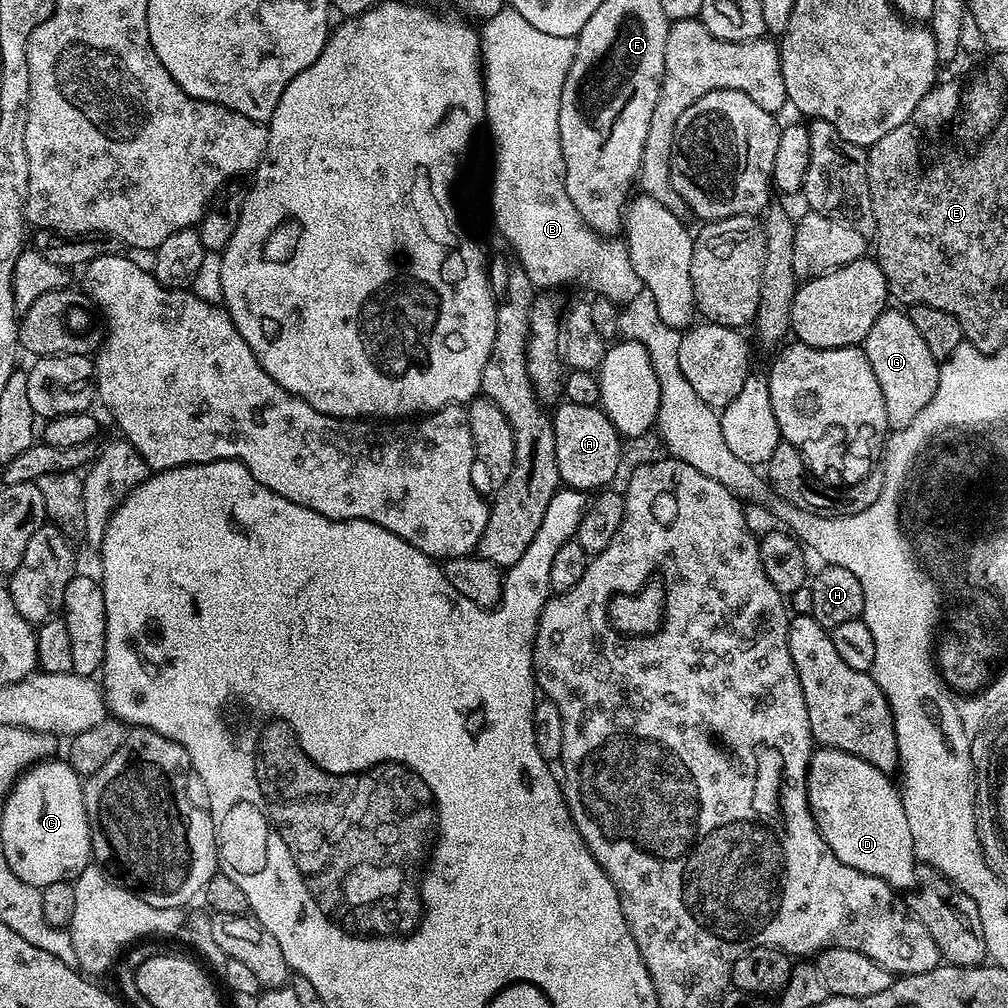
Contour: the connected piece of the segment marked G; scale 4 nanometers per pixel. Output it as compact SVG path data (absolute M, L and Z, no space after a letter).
M896 306L885 307L878 322L870 326L870 334L866 334L862 347L874 370L874 378L878 378L878 386L882 386L882 402L886 402L888 427L892 432L897 432L910 426L926 402L934 398L940 364L934 354L930 354L930 349L926 347L922 334L918 334L914 322L910 322L907 311L892 307Z

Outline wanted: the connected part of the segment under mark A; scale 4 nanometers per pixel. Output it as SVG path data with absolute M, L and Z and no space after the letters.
M567 402L557 403L556 406L551 418L561 485L585 494L611 485L608 483L620 472L622 435L619 430L600 406L578 406Z

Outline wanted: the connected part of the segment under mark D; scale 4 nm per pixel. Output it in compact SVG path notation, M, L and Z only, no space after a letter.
M817 747L808 763L808 805L826 846L843 864L882 878L893 890L912 890L918 884L914 838L910 838L901 789L892 785L892 779L854 754Z

